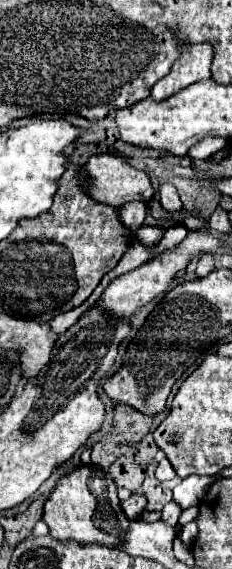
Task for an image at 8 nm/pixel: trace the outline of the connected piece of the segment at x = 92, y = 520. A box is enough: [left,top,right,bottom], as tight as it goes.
[43,464,129,548]

